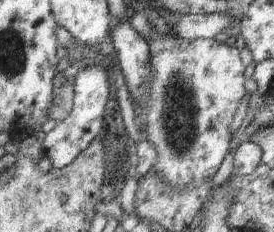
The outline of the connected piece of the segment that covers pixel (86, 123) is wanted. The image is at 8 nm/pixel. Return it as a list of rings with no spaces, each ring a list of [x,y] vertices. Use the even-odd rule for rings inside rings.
[[[87,62],[75,77],[72,111],[66,119],[58,122],[56,128],[45,135],[41,142],[42,154],[47,157],[54,168],[64,168],[74,162],[78,155],[89,147],[96,137],[102,134],[102,127],[107,116],[104,114],[106,103],[114,95],[109,83],[106,63],[94,64]]]

